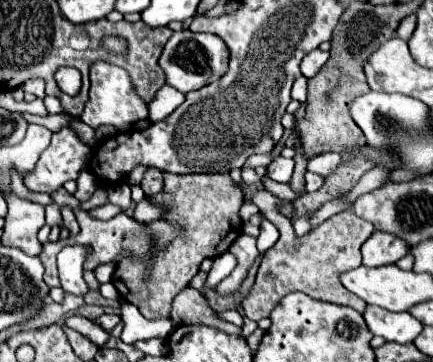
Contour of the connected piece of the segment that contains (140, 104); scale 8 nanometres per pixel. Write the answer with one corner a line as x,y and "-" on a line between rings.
94,61
90,65
90,99
80,119
92,129
98,129
102,125
112,125
114,129
122,131
146,117
148,117
148,103
134,91
134,85
126,75
126,71
106,61

